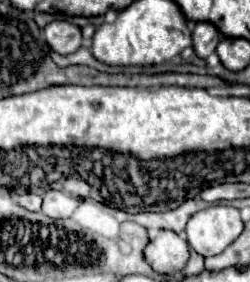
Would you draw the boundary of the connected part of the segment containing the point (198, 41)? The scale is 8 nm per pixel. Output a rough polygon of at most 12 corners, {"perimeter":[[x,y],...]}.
{"perimeter":[[208,22],[192,30],[194,52],[208,58],[222,34]]}

